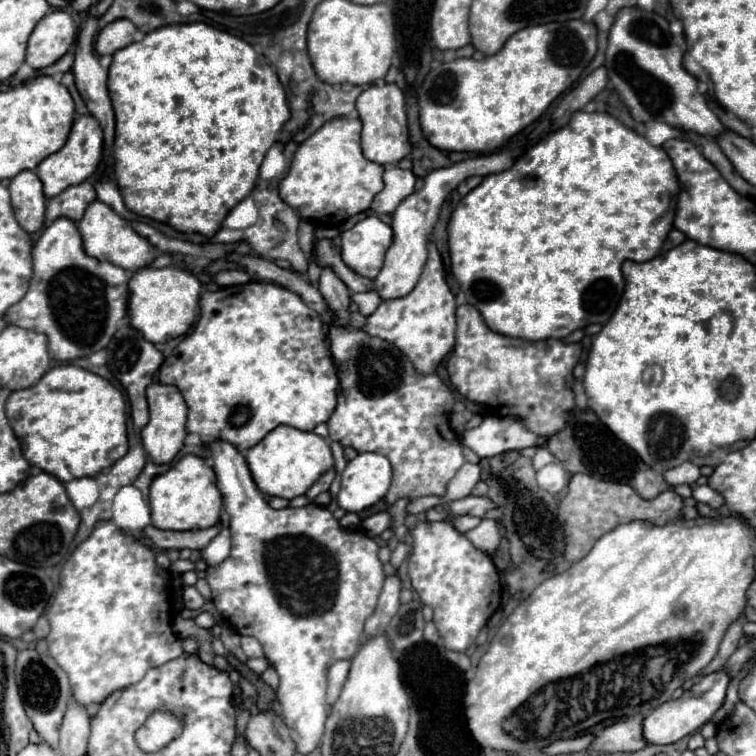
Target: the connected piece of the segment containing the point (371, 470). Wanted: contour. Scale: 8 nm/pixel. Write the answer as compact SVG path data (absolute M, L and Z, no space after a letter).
M375 452L357 454L341 474L337 502L347 512L363 512L385 498L391 484L391 464Z

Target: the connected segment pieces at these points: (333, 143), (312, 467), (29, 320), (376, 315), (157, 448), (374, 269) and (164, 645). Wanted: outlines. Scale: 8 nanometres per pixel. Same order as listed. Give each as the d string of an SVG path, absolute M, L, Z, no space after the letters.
M333 118L313 132L295 152L287 176L279 184L279 196L313 222L345 222L347 216L365 212L377 192L383 190L383 166L367 160L361 152L361 120Z
M277 426L271 430L245 458L259 490L267 496L281 496L287 500L305 494L333 466L333 454L325 438L291 426Z
M57 218L51 226L43 230L41 238L33 246L33 278L27 294L23 296L23 300L13 304L5 312L5 318L13 326L45 334L49 356L53 360L67 362L91 356L109 344L117 326L127 316L127 298L129 298L129 274L123 268L113 266L111 262L99 262L97 258L87 256L75 222L69 218Z
M429 242L427 250L429 250L429 258L425 262L423 274L417 286L413 288L413 292L403 298L381 302L381 306L371 316L367 316L363 326L367 334L377 336L393 344L395 348L399 348L409 358L409 362L413 362L419 374L433 374L437 370L443 358L453 350L455 332L457 332L457 324L455 324L457 302L447 286L441 256L437 252L435 242Z
M151 384L147 388L147 402L149 402L149 422L141 430L141 442L145 452L149 454L153 464L171 464L173 458L179 454L183 440L187 436L185 422L187 422L187 406L175 386Z
M367 216L341 234L343 262L363 278L375 278L383 266L385 252L393 244L393 230L377 216Z
M111 520L97 522L93 534L75 548L73 556L63 566L59 590L45 614L51 624L47 636L49 654L69 674L73 696L79 704L101 704L115 690L139 682L149 668L161 666L183 654L181 638L171 630L167 608L169 602L165 590L161 590L161 572L153 552L133 536L115 528Z

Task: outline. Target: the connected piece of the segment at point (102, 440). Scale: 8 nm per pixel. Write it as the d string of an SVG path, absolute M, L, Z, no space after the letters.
M73 364L51 368L35 386L13 392L7 400L5 410L13 426L13 432L23 446L23 456L27 458L27 462L41 468L47 474L53 474L63 484L85 476L97 476L101 470L113 466L113 462L127 454L123 394L111 382L85 368Z

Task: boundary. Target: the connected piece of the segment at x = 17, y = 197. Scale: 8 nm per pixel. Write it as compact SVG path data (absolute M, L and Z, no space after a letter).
M23 170L11 184L11 204L15 218L25 232L39 232L45 222L45 194L39 176L33 170Z

